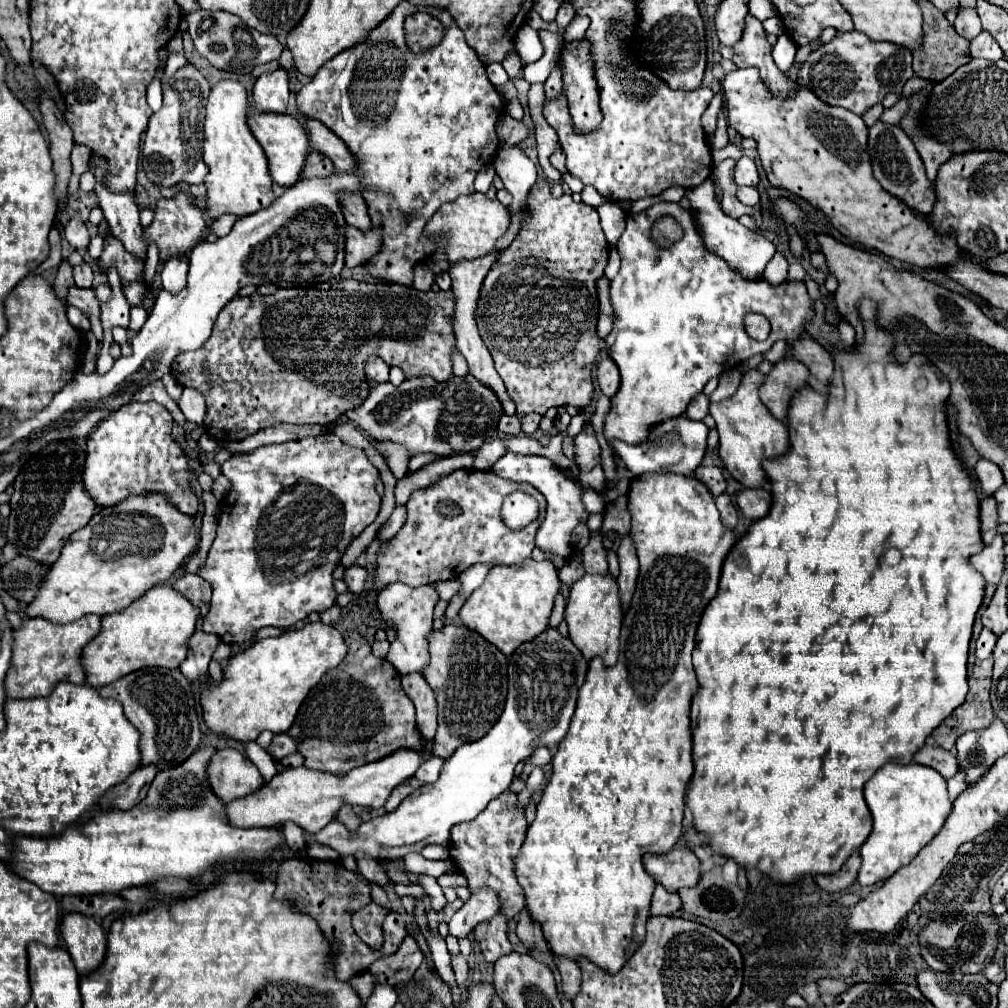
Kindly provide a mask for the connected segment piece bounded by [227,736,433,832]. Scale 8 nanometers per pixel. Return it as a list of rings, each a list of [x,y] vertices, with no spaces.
[[[423,736],[421,740],[423,740],[421,748],[399,748],[381,760],[353,768],[343,776],[335,776],[311,768],[307,770],[305,766],[285,768],[269,784],[263,784],[261,790],[257,790],[255,794],[245,796],[243,800],[229,802],[227,816],[231,818],[231,824],[237,824],[241,828],[273,826],[293,820],[307,832],[319,832],[329,820],[335,818],[335,814],[343,804],[381,808],[389,798],[391,790],[401,782],[405,782],[407,778],[411,778],[417,772],[417,768],[433,756],[433,740],[425,740]]]

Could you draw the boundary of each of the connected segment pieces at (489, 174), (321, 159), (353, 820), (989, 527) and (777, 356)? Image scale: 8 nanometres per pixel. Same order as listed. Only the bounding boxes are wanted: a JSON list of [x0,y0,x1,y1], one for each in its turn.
[[475,166,495,192],[303,152,335,178],[337,806,361,830],[979,496,997,544],[765,340,789,362]]

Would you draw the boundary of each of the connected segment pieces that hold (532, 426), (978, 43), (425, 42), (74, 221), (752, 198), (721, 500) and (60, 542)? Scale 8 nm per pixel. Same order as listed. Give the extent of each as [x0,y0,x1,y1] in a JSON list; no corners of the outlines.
[[521,414,541,434],[971,30,1003,60],[405,12,443,52],[65,216,91,250],[737,186,759,206],[715,492,737,528],[7,440,97,564]]

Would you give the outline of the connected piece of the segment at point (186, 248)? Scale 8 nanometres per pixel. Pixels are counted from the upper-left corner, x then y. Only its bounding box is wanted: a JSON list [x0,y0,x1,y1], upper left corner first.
[143,192,209,262]

